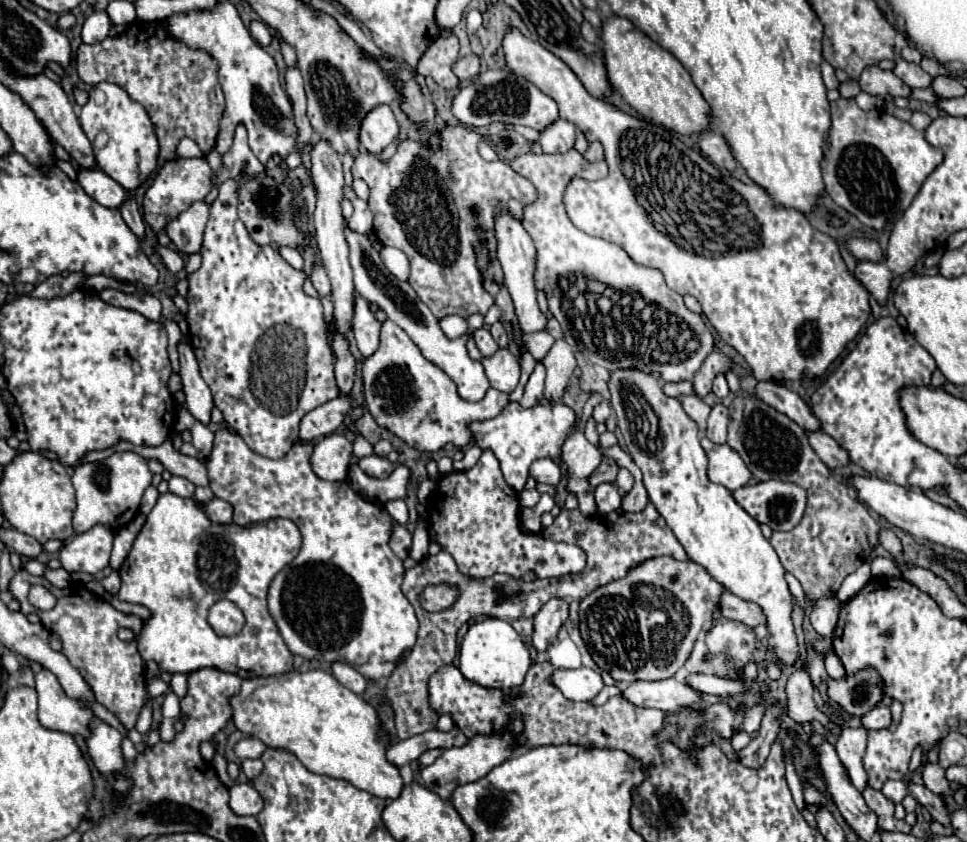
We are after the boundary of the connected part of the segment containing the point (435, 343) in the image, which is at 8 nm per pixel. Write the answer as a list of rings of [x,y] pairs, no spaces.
[[[345,221],[345,241],[349,245],[349,261],[351,261],[353,275],[355,275],[355,291],[357,291],[357,295],[363,297],[367,303],[377,303],[387,313],[387,319],[395,321],[413,339],[413,343],[421,349],[421,353],[431,363],[441,367],[453,379],[453,383],[457,385],[457,391],[459,391],[459,395],[463,399],[467,399],[467,401],[483,399],[485,391],[489,389],[489,381],[485,377],[483,365],[473,361],[467,355],[465,337],[459,337],[459,339],[453,339],[453,341],[447,339],[443,335],[443,331],[439,329],[439,321],[429,311],[429,307],[425,307],[425,303],[421,303],[421,299],[417,297],[413,287],[409,283],[397,281],[397,277],[393,277],[385,269],[385,265],[383,265],[383,261],[379,257],[379,251],[373,247],[369,237],[359,235],[353,229],[349,229],[347,221]]]

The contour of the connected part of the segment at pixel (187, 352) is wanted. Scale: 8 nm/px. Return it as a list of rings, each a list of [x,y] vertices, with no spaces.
[[[179,343],[179,361],[181,361],[181,377],[183,377],[183,393],[185,393],[185,405],[189,413],[201,421],[211,423],[211,409],[213,409],[213,397],[199,375],[199,367],[195,361],[195,353],[189,343]]]

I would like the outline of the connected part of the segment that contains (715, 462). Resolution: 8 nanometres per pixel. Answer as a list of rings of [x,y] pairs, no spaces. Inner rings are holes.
[[[707,437],[701,439],[701,447],[705,449],[709,459],[709,467],[707,467],[709,481],[723,485],[729,491],[735,491],[749,483],[751,473],[733,449],[729,449],[727,445],[715,445]]]

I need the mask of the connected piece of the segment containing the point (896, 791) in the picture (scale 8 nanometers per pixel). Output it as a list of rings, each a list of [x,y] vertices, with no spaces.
[[[889,781],[889,783],[885,783],[885,787],[881,789],[881,793],[883,793],[887,799],[891,799],[893,803],[901,803],[901,801],[909,795],[907,785],[905,785],[903,781]]]

